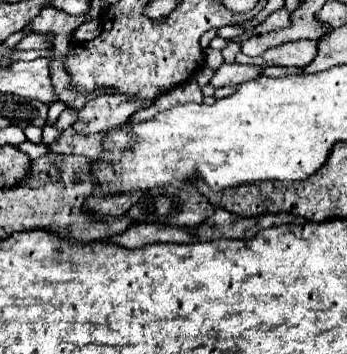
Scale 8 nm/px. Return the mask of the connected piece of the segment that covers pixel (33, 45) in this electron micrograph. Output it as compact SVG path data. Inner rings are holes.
M34 33L34 35L28 35L28 37L24 37L20 43L18 43L18 49L24 49L24 51L28 51L28 49L48 49L50 47L50 41L52 41L52 35L48 37L48 35L38 35L38 33Z

